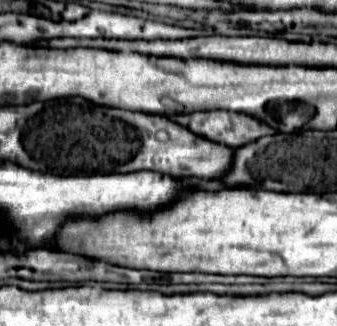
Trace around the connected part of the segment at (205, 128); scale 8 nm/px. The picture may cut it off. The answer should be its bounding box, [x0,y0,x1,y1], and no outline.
[174,110,276,148]

